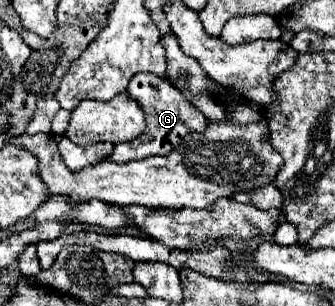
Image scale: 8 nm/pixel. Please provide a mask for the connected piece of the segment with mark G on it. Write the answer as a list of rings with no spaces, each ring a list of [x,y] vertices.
[[[135,74],[133,80],[129,82],[127,92],[143,108],[147,120],[147,132],[143,132],[143,136],[137,136],[131,142],[117,144],[115,152],[109,156],[109,160],[113,162],[129,162],[147,156],[169,154],[171,148],[175,148],[187,132],[195,132],[195,130],[201,132],[207,126],[207,118],[195,106],[191,106],[181,92],[169,80],[159,80],[155,74]]]

